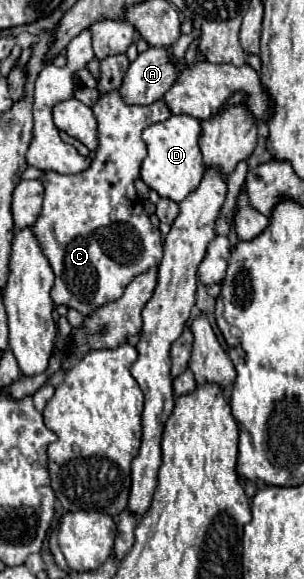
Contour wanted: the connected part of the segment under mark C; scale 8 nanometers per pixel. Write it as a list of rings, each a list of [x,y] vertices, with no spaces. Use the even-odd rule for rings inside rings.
[[[114,89],[110,93],[104,93],[98,103],[92,107],[94,115],[96,115],[96,121],[98,121],[98,139],[100,139],[100,147],[96,149],[96,155],[94,155],[94,163],[90,163],[88,169],[80,171],[80,173],[74,173],[74,175],[60,175],[60,173],[46,173],[46,177],[42,179],[42,185],[44,185],[44,207],[42,207],[42,213],[38,217],[38,221],[34,223],[32,231],[36,235],[36,241],[40,243],[42,247],[42,253],[46,255],[54,275],[56,275],[56,283],[52,287],[52,301],[54,305],[66,305],[66,307],[72,307],[76,311],[80,311],[82,315],[90,315],[96,307],[100,305],[106,305],[114,299],[118,299],[122,295],[122,291],[126,289],[126,285],[130,283],[130,279],[134,279],[136,275],[142,275],[146,273],[148,269],[156,267],[162,259],[162,237],[160,237],[160,231],[158,227],[154,227],[142,207],[142,203],[138,201],[138,195],[136,195],[136,189],[134,189],[134,181],[140,177],[140,165],[142,165],[142,159],[146,157],[146,143],[142,141],[142,131],[150,125],[150,123],[158,123],[162,119],[168,119],[170,117],[170,109],[166,107],[166,103],[160,99],[160,101],[154,101],[152,105],[128,105],[122,97],[120,97],[120,91]]]

